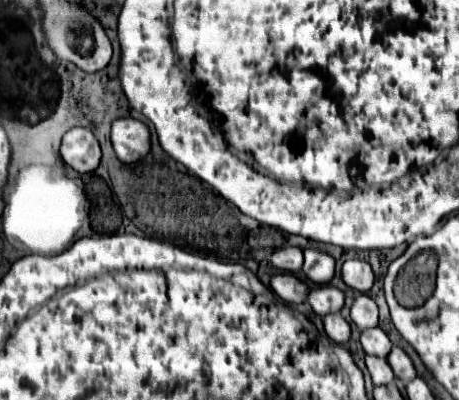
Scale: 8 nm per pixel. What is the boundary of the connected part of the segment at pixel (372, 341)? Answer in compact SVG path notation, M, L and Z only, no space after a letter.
M379 327L363 331L361 333L361 345L363 345L363 351L367 355L373 355L373 357L383 357L385 359L391 351L391 341Z

